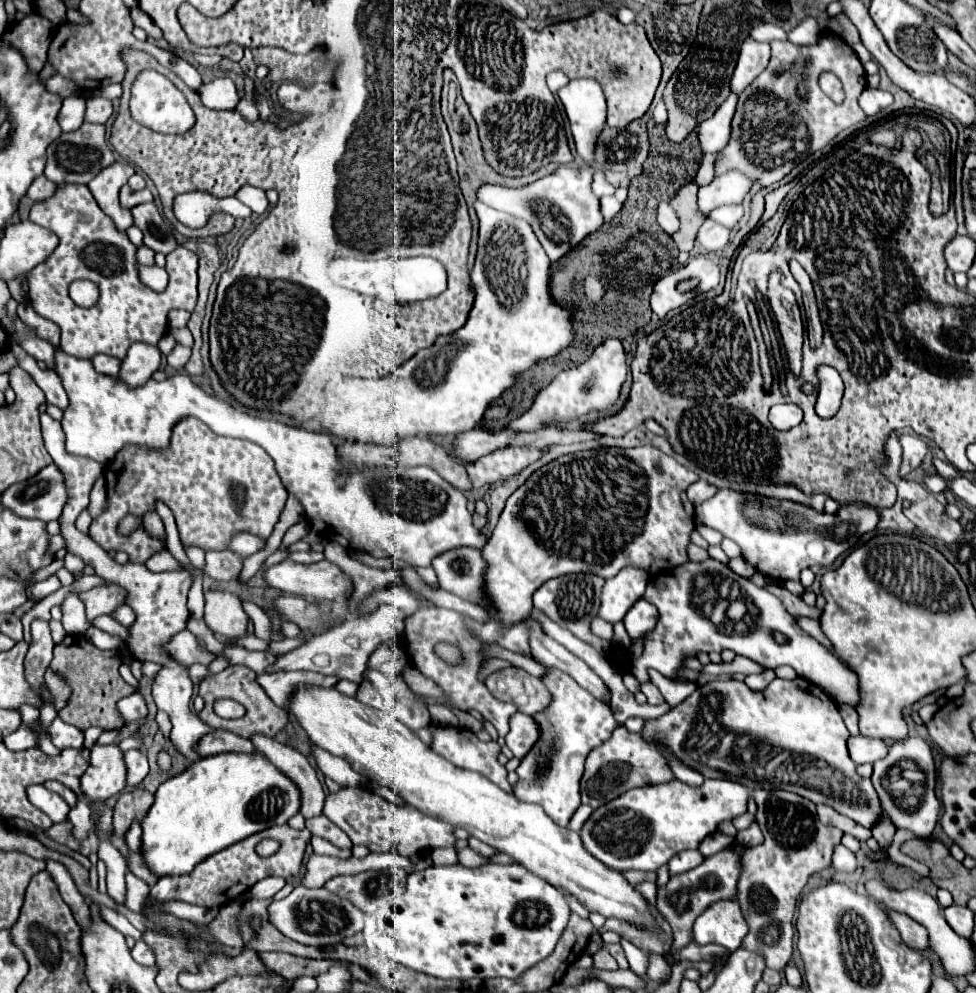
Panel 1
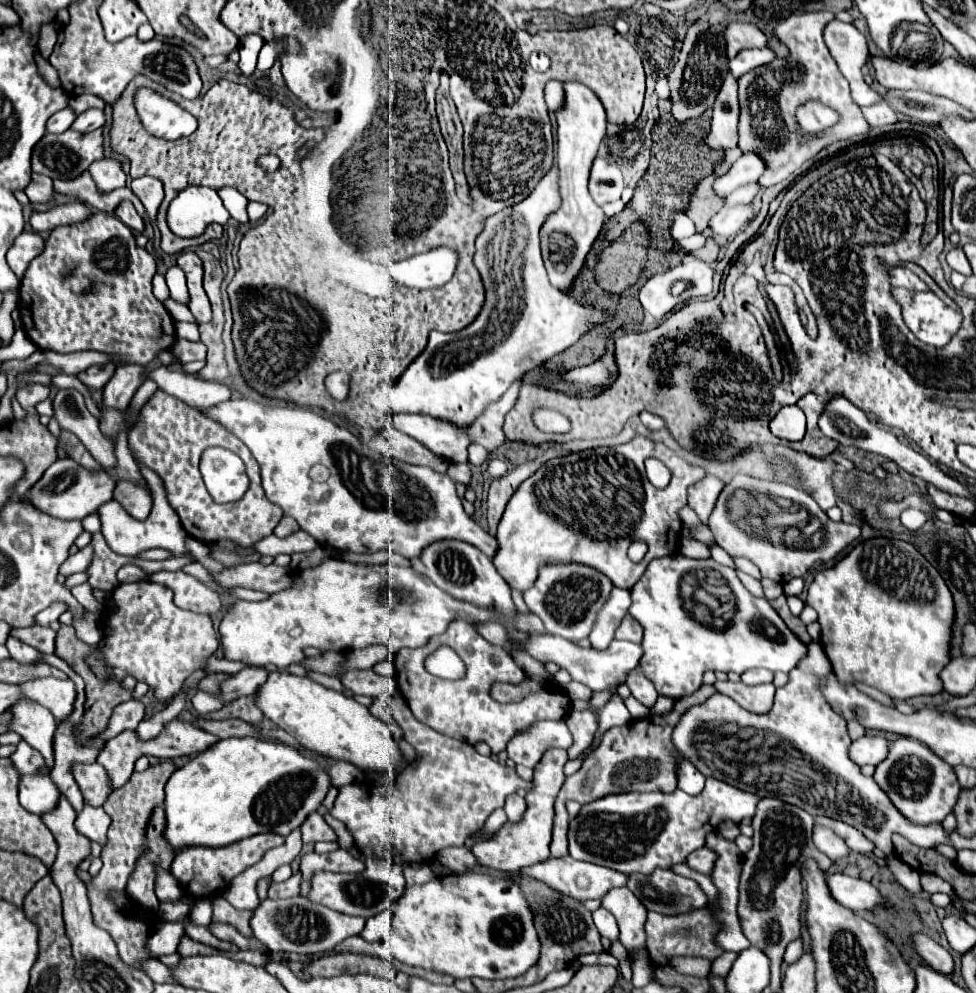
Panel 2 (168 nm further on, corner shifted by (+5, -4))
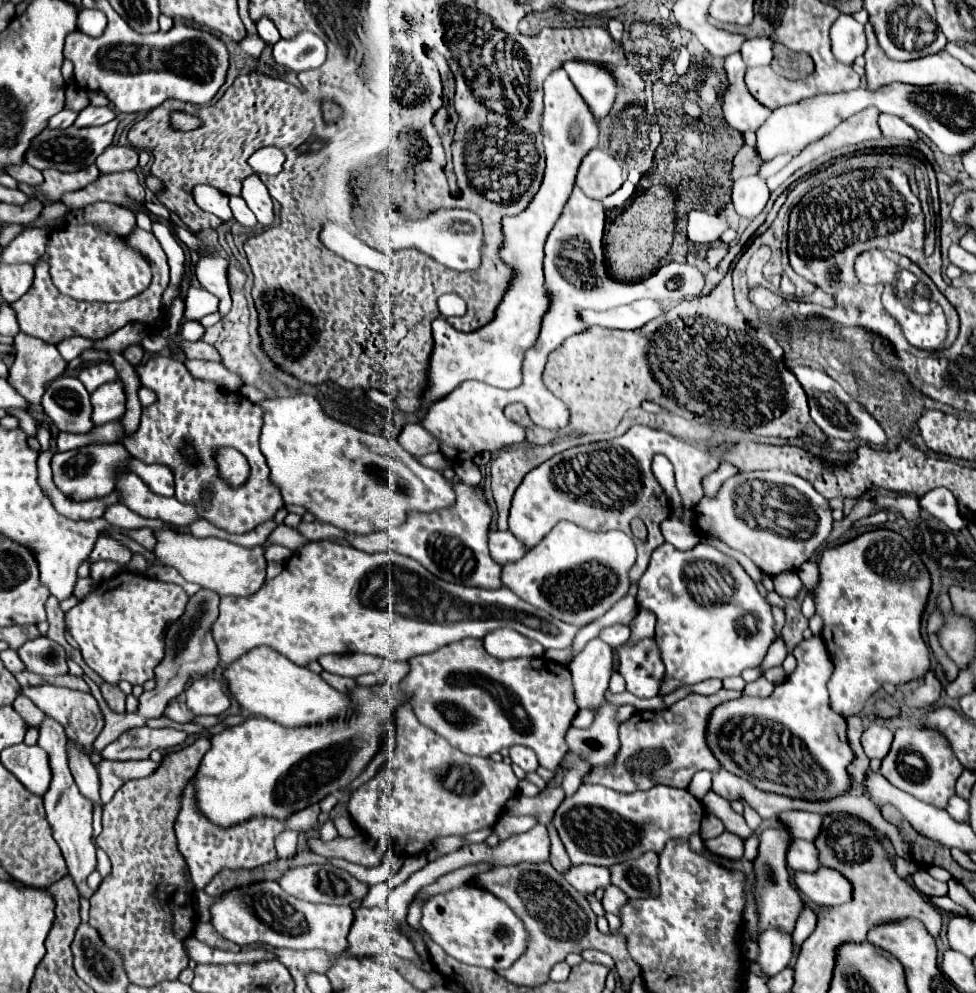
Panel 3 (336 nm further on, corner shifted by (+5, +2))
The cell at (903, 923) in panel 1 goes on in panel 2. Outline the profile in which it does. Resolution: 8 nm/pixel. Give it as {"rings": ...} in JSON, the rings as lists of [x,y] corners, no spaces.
{"rings":[[[914,934],[914,948],[924,958],[924,962],[930,964],[934,970],[938,970],[946,976],[954,974],[952,954],[946,948],[942,948],[940,944],[936,944],[932,938],[928,938],[926,934]]]}

